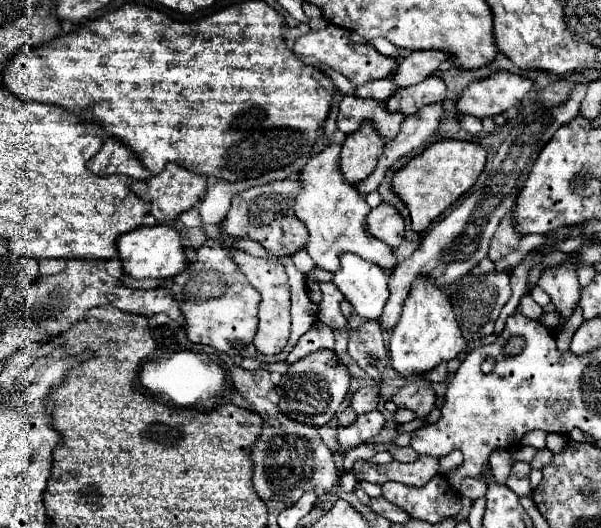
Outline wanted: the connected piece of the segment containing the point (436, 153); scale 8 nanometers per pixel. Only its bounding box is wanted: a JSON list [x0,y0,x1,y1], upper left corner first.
[393,139,485,231]

